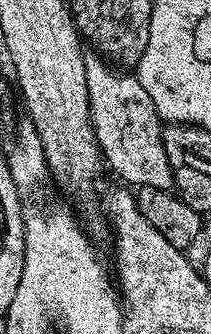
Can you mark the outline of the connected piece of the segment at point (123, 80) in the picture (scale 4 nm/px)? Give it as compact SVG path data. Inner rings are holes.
M90 54L86 56L86 85L92 126L102 148L105 167L109 171L111 168L122 179L119 181L130 186L173 189L174 175L162 141L164 124L137 75L111 66L97 54Z

